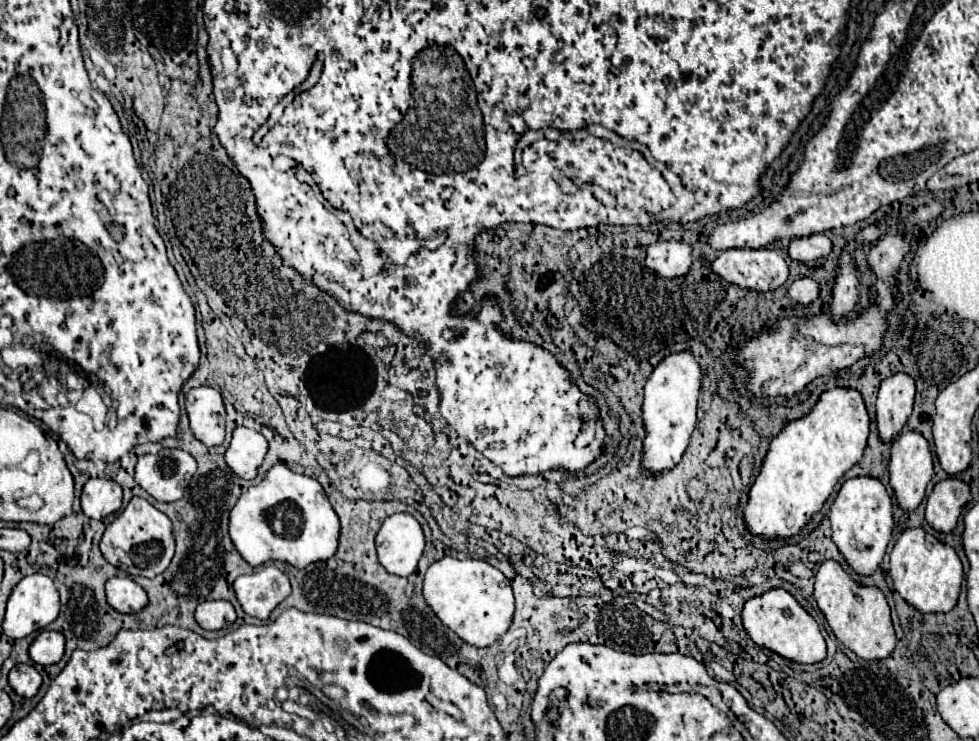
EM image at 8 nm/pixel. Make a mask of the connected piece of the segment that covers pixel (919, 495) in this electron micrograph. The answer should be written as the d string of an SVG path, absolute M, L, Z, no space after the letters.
M903 431L895 441L893 441L893 447L891 447L891 463L889 463L889 475L891 475L891 487L893 487L893 493L899 501L899 507L903 511L913 511L919 507L919 503L923 501L925 497L925 489L927 489L927 483L931 481L933 477L933 457L931 457L931 451L929 451L929 443L925 441L925 437L921 433L915 433L915 431Z

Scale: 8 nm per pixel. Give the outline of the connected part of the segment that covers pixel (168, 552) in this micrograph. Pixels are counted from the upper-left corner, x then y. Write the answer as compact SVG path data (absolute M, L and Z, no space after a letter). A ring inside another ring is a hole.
M133 497L125 507L125 511L105 527L99 549L111 565L127 571L129 575L155 577L161 571L165 571L173 559L173 553L175 553L173 525L169 517L159 509L155 509L149 501L141 497Z

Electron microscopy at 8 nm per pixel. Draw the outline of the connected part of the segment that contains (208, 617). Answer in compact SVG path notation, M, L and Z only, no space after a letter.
M203 601L197 605L195 619L203 629L225 629L235 623L235 609L229 601Z

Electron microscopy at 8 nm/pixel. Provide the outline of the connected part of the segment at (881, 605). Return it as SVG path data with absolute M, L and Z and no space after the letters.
M829 559L819 567L819 573L815 575L815 599L835 637L857 657L867 661L881 661L893 653L897 641L891 613L887 599L877 587L861 587L843 571L839 563Z

